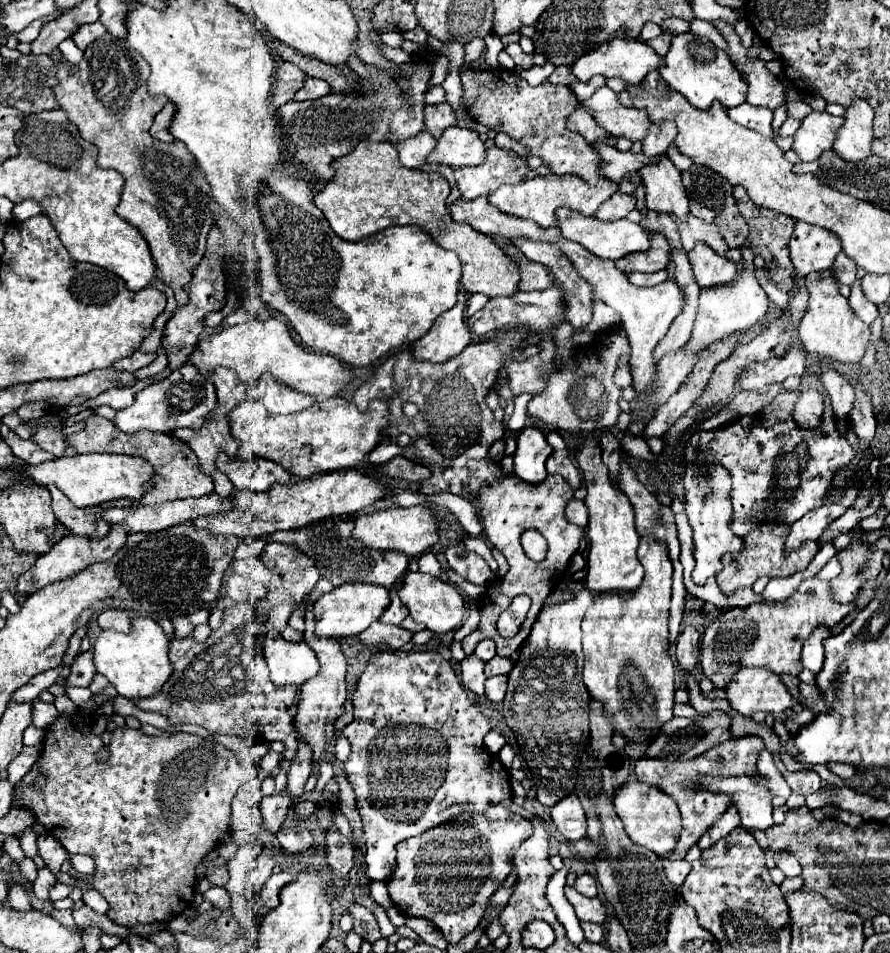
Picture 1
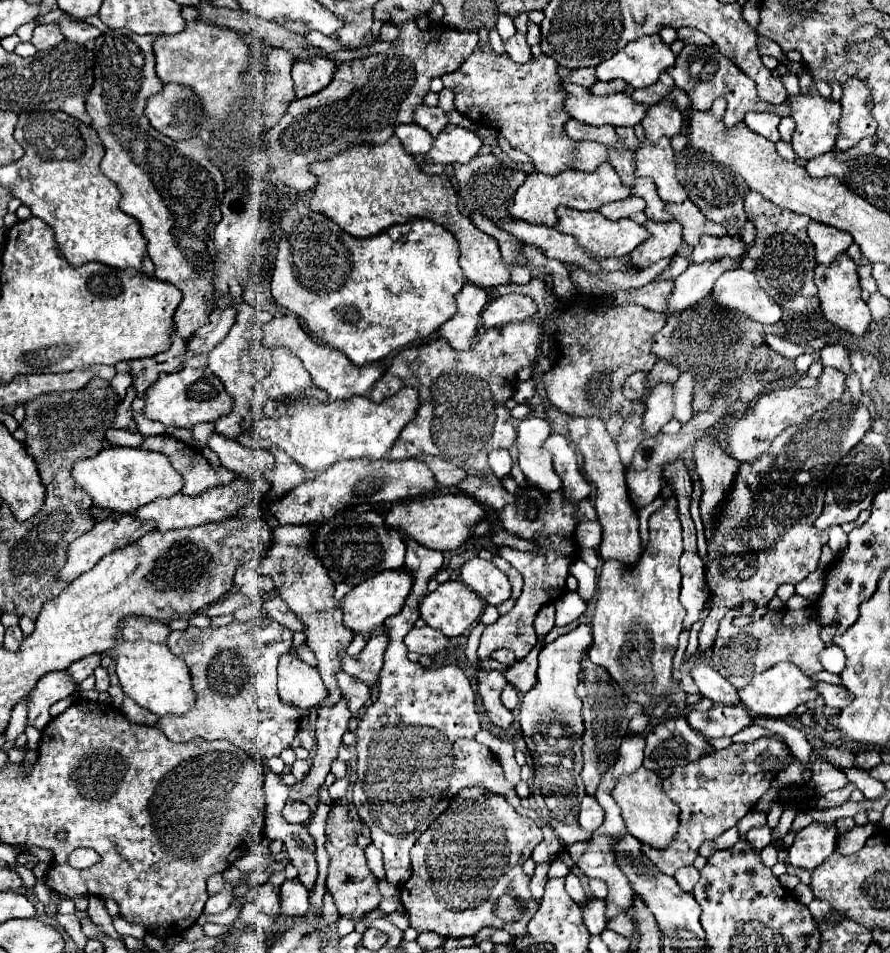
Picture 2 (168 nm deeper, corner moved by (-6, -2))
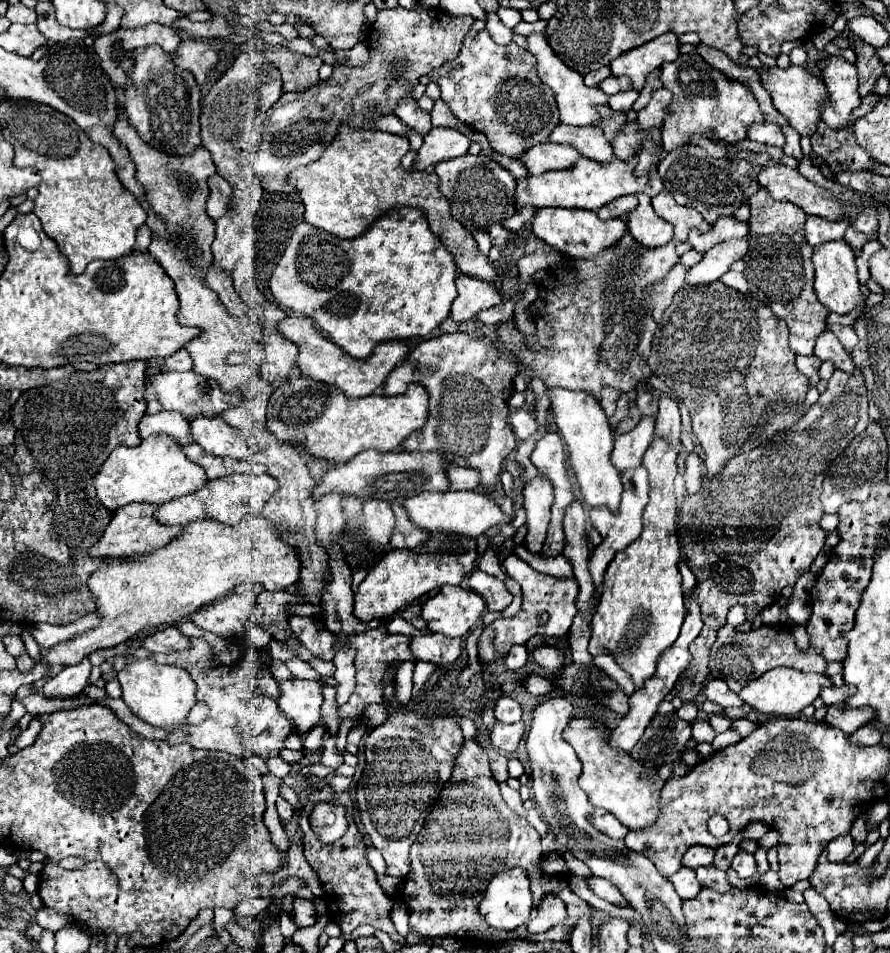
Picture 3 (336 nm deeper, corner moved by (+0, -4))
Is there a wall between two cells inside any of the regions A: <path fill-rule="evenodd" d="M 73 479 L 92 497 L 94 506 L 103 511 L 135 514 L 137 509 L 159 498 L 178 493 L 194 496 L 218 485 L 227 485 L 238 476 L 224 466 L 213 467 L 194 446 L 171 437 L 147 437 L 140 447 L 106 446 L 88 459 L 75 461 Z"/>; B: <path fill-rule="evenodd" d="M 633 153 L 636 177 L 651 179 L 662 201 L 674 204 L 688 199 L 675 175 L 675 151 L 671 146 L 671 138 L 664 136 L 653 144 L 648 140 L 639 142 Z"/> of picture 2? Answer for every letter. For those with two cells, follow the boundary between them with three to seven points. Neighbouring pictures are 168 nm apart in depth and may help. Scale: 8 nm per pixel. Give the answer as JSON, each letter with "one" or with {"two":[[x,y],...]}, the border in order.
{"A":{"two":[[140,447],[157,450],[166,455],[171,466],[182,478],[181,491]]},"B":"one"}

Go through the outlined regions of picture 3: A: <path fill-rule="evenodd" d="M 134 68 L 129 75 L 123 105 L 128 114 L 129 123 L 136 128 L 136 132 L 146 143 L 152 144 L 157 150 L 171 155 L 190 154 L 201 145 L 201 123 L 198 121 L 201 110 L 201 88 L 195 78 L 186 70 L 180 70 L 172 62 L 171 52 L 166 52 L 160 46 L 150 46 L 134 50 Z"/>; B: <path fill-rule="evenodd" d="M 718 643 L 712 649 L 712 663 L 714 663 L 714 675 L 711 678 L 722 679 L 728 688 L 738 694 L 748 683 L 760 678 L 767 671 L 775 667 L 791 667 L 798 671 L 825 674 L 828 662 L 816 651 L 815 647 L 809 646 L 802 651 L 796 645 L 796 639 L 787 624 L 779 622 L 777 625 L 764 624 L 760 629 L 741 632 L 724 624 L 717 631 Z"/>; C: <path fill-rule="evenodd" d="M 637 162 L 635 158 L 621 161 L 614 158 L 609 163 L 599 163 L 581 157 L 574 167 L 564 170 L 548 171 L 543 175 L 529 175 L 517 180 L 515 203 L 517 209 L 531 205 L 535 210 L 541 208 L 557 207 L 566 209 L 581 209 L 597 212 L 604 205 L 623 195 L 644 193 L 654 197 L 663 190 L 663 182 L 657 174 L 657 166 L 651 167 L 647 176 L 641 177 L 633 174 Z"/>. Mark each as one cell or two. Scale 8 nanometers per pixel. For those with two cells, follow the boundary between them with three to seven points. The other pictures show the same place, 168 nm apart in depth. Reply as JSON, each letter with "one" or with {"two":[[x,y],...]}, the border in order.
{"A":"one","B":"one","C":"one"}

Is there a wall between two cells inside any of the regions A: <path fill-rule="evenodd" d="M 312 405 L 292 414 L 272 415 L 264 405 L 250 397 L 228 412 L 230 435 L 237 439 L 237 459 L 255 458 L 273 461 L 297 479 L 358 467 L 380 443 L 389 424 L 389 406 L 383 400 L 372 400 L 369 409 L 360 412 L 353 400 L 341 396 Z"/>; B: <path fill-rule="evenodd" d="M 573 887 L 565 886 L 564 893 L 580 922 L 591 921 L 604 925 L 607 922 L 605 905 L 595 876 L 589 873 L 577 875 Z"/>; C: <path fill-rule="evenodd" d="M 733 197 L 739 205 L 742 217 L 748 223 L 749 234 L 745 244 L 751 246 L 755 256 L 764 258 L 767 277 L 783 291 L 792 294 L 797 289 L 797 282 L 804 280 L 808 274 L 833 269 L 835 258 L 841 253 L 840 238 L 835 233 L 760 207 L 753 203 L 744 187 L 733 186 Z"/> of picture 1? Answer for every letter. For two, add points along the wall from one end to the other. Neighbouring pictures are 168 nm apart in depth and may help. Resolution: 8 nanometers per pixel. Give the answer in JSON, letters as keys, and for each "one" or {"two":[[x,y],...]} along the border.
{"A":"one","B":{"two":[[573,887],[586,896],[599,895]]},"C":{"two":[[797,221],[793,226],[787,243],[788,255],[792,265],[791,275],[797,281]]}}

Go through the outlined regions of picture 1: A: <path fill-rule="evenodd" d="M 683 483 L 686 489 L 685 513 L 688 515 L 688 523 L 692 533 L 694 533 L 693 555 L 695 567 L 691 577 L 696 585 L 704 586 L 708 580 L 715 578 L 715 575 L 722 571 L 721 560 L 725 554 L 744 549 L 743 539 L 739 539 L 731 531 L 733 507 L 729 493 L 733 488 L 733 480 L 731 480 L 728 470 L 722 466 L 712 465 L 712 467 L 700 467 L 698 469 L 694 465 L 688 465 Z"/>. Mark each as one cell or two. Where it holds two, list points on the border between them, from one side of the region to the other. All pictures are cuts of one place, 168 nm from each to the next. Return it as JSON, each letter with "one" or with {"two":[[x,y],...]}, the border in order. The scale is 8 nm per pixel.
{"A":"one"}

